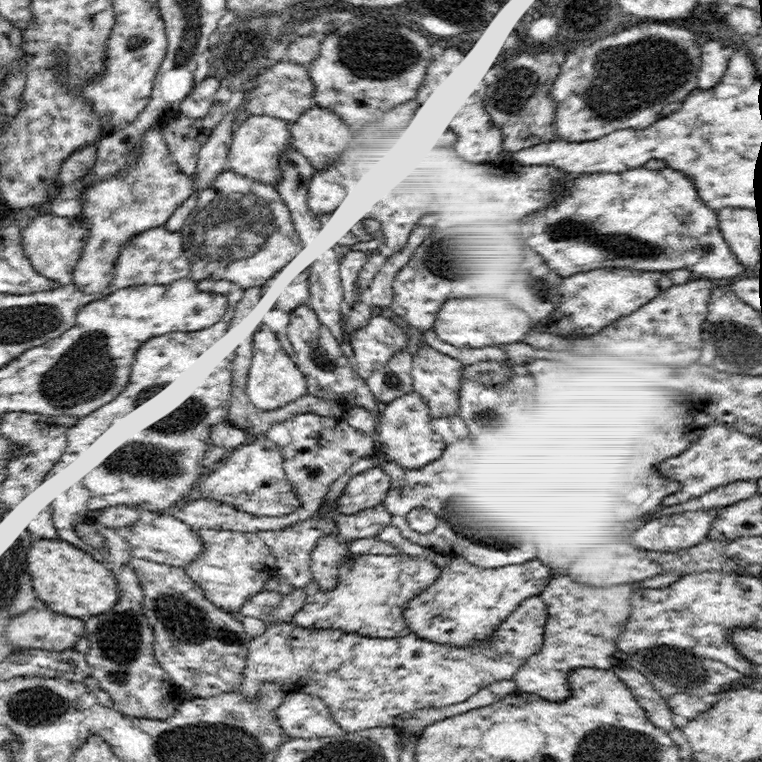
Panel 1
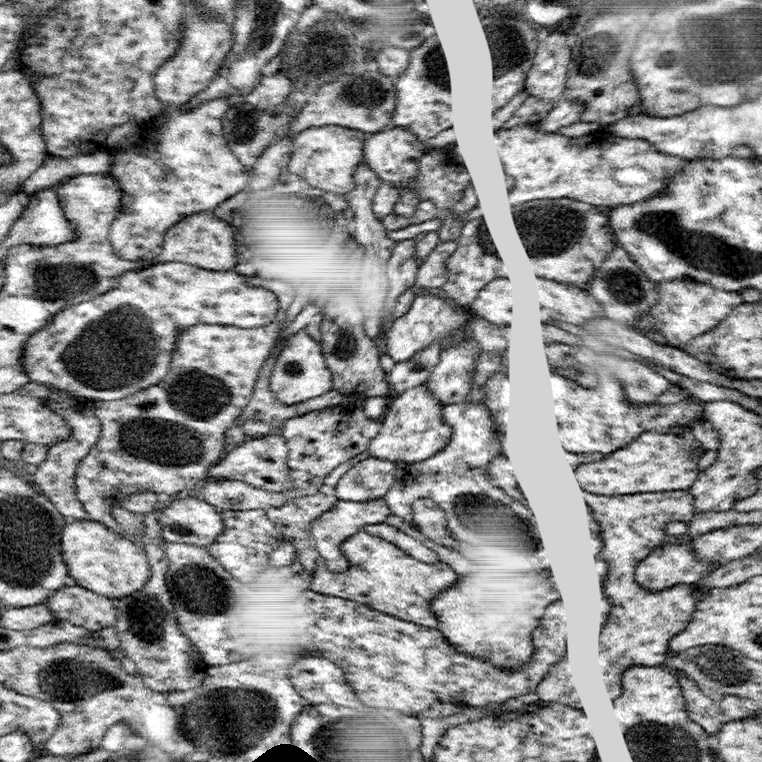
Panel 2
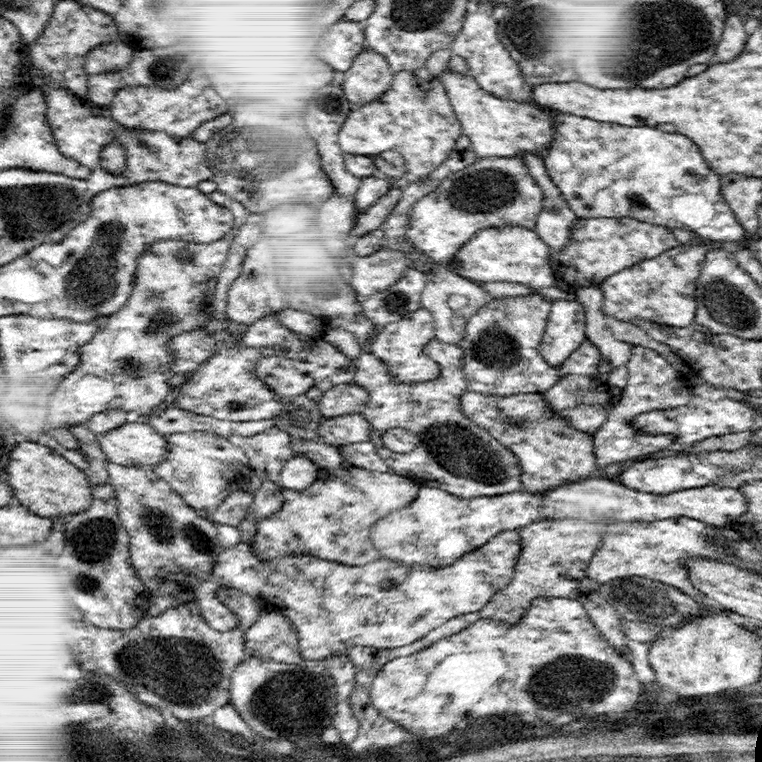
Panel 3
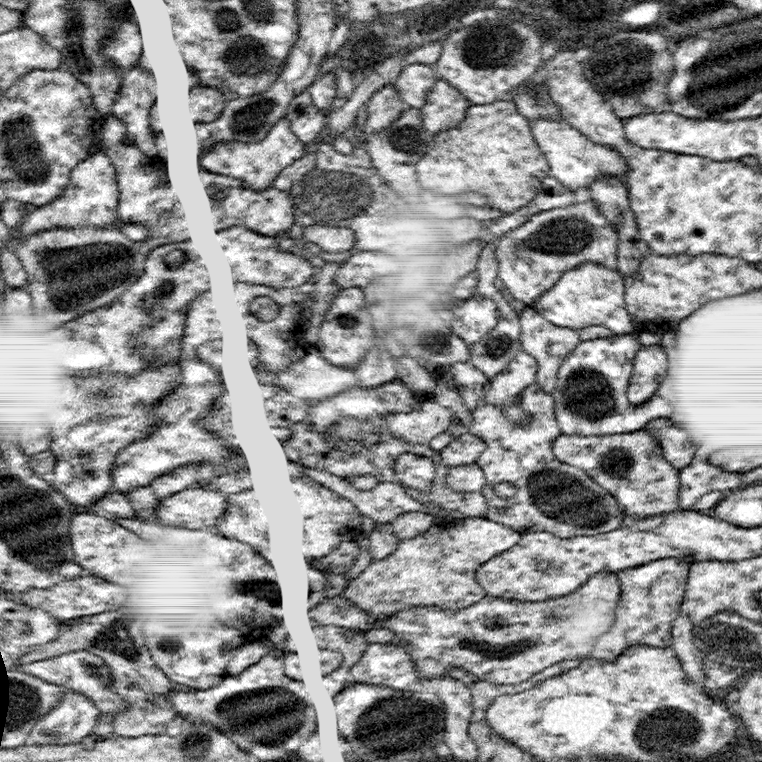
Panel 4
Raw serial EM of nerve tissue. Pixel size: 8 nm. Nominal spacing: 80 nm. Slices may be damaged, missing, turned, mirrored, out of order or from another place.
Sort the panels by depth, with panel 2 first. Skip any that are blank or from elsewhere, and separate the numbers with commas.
2, 1, 3, 4

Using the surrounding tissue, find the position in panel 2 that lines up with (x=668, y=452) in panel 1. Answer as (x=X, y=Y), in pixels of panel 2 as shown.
(x=750, y=460)

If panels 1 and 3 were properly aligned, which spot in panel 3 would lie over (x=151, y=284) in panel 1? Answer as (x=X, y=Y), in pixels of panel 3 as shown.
(x=165, y=186)

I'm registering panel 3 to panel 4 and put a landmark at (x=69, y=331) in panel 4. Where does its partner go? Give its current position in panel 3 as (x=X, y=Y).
(x=22, y=267)

